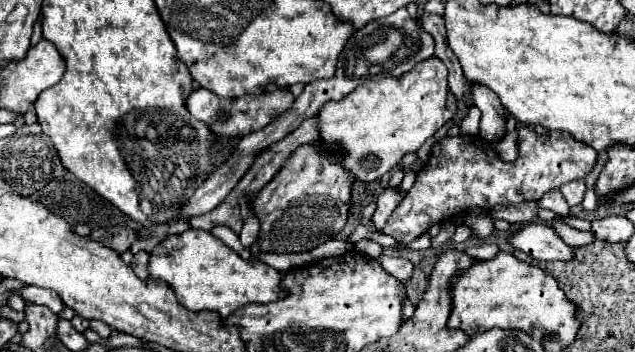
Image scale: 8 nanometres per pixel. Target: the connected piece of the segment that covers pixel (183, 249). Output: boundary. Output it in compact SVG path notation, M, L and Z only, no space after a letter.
M188 229L160 241L150 253L148 273L152 279L166 281L186 309L216 311L224 319L246 303L270 303L286 297L282 271L258 259L242 259L236 251L202 229Z

